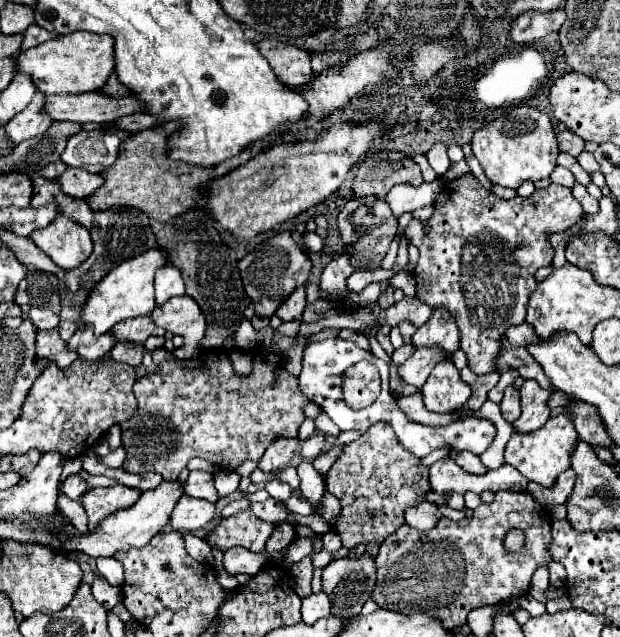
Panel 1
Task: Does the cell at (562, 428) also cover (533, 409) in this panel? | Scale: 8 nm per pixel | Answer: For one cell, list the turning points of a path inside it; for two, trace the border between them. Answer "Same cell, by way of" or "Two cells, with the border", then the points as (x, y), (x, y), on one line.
Two cells, with the border (513, 431), (529, 433), (538, 430), (539, 428), (542, 428), (544, 426), (544, 423), (546, 423), (546, 421), (548, 421), (550, 417)

